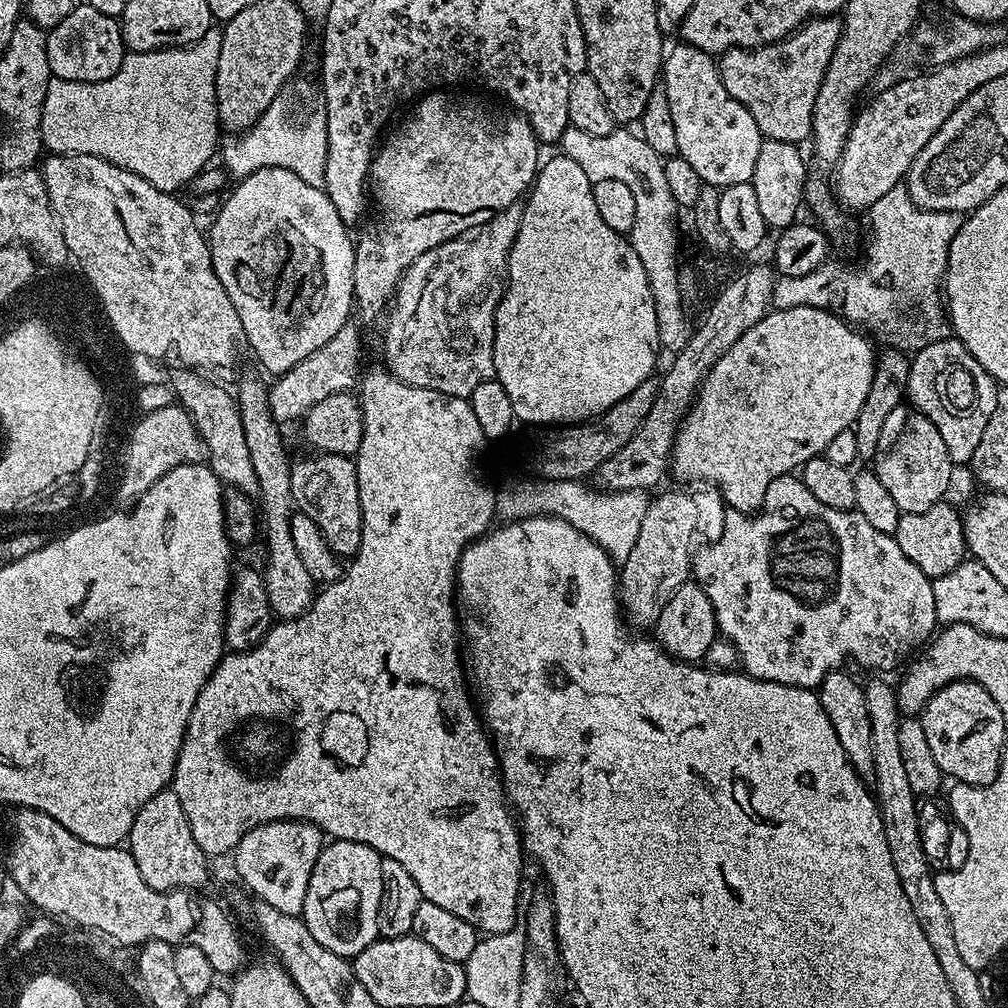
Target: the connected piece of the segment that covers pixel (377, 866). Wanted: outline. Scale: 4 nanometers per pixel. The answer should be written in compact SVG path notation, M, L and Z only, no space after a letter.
M333 839L325 843L324 849L318 854L318 862L314 862L314 870L306 886L302 919L306 922L310 934L314 934L314 939L320 945L326 946L326 950L334 950L334 954L345 958L354 958L380 936L378 906L382 902L383 889L384 875L380 853L362 842Z

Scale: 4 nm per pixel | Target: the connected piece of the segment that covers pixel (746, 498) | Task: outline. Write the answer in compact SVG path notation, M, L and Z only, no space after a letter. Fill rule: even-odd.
M810 306L769 310L714 362L705 375L695 403L679 422L672 448L671 471L680 476L708 476L709 482L720 488L721 494L728 499L729 509L749 514L759 512L770 482L803 468L807 460L824 453L826 446L830 446L830 441L846 425L855 425L870 394L876 369L878 352L872 349L871 342L863 331L833 312ZM832 416L844 416L844 421Z

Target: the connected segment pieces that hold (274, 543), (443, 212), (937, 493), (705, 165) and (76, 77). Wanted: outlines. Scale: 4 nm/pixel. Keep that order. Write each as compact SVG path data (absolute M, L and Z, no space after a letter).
M244 376L240 380L240 385L234 388L234 395L236 405L240 407L246 446L250 446L250 462L254 466L254 474L258 474L260 483L258 506L262 511L262 540L264 536L264 544L268 547L268 565L262 568L266 596L269 598L271 611L280 620L293 620L312 607L318 584L312 580L297 547L294 546L291 533L291 518L294 513L292 464L290 459L288 460L287 450L284 449L284 440L280 437L281 425L272 416L272 410L268 405L268 390L269 385L263 384L258 377Z
M433 90L411 105L412 116L408 116L377 147L370 169L370 196L376 199L380 209L372 221L360 232L355 241L356 261L354 282L356 283L355 307L358 316L372 320L383 313L392 297L396 295L396 283L404 270L419 256L434 246L462 234L479 224L485 224L492 215L513 207L529 191L541 163L541 145L532 135L528 121L515 111L495 112L468 100L451 96L448 90Z
M901 406L890 410L878 438L878 450L874 457L874 470L882 478L882 486L890 498L898 502L901 513L930 510L930 506L941 503L952 484L954 465L950 454L946 454L946 442L917 408Z
M683 42L677 44L677 48L673 52L671 49L663 59L662 86L666 90L666 98L670 98L670 114L674 114L674 131L678 133L678 150L680 151L680 156L686 158L686 162L690 162L690 166L694 166L694 170L698 173L700 180L715 188L723 190L730 186L749 183L754 174L754 165L758 162L758 150L760 149L760 141L762 139L758 130L758 122L754 122L754 118L750 118L750 110L746 110L746 106L742 106L742 102L738 102L728 93L720 77L717 61L709 53L693 48L691 44Z
M83 4L66 14L58 26L47 33L46 54L53 77L74 82L100 83L110 78L122 66L126 49L117 17L101 14L94 6Z

